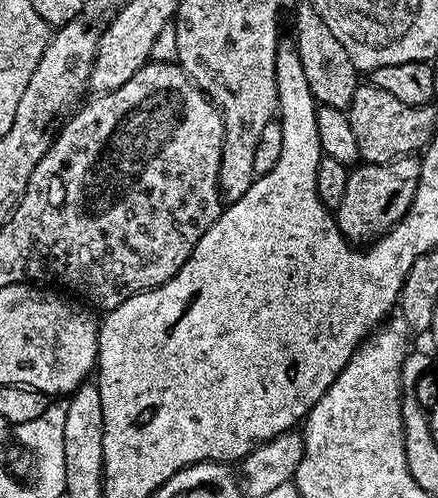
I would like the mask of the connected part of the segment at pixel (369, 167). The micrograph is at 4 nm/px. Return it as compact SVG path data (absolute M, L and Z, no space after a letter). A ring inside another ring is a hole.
M418 155L396 156L387 164L360 163L349 171L349 182L345 185L345 199L341 206L334 209L335 223L343 231L343 235L355 246L367 246L391 231L392 226L409 210L413 198L417 194L419 175L421 174L421 160Z

